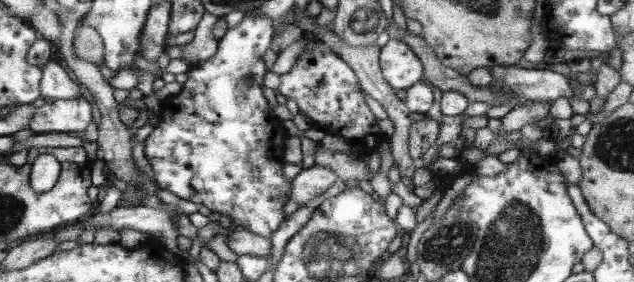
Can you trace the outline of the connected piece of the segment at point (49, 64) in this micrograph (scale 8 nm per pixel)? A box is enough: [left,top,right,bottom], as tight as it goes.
[43,59,81,100]

